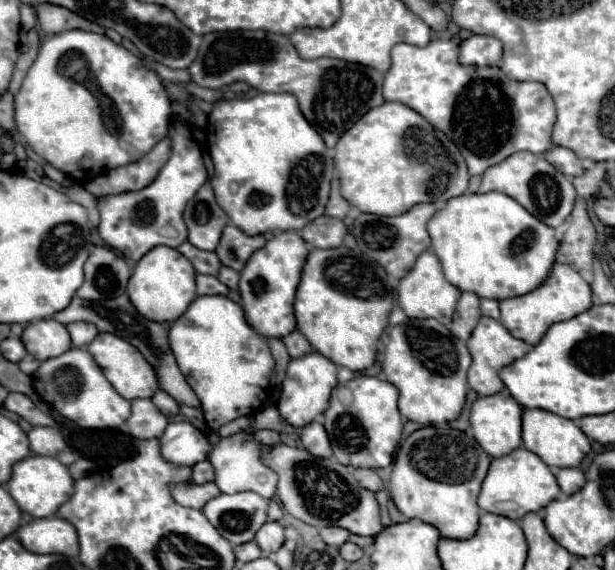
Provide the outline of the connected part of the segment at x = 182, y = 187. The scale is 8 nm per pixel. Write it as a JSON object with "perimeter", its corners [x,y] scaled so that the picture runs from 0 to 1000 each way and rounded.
{"perimeter":[[[280,205],[273,244],[280,251],[276,275],[260,296],[254,318],[231,335],[198,339],[189,346],[166,346],[159,353],[163,367],[163,416],[182,433],[192,437],[202,451],[228,458],[244,437],[257,430],[293,433],[306,419],[306,402],[299,395],[296,374],[302,356],[319,342],[319,335],[338,318],[338,300],[328,282],[328,268],[312,240],[309,219],[289,205]]]}

